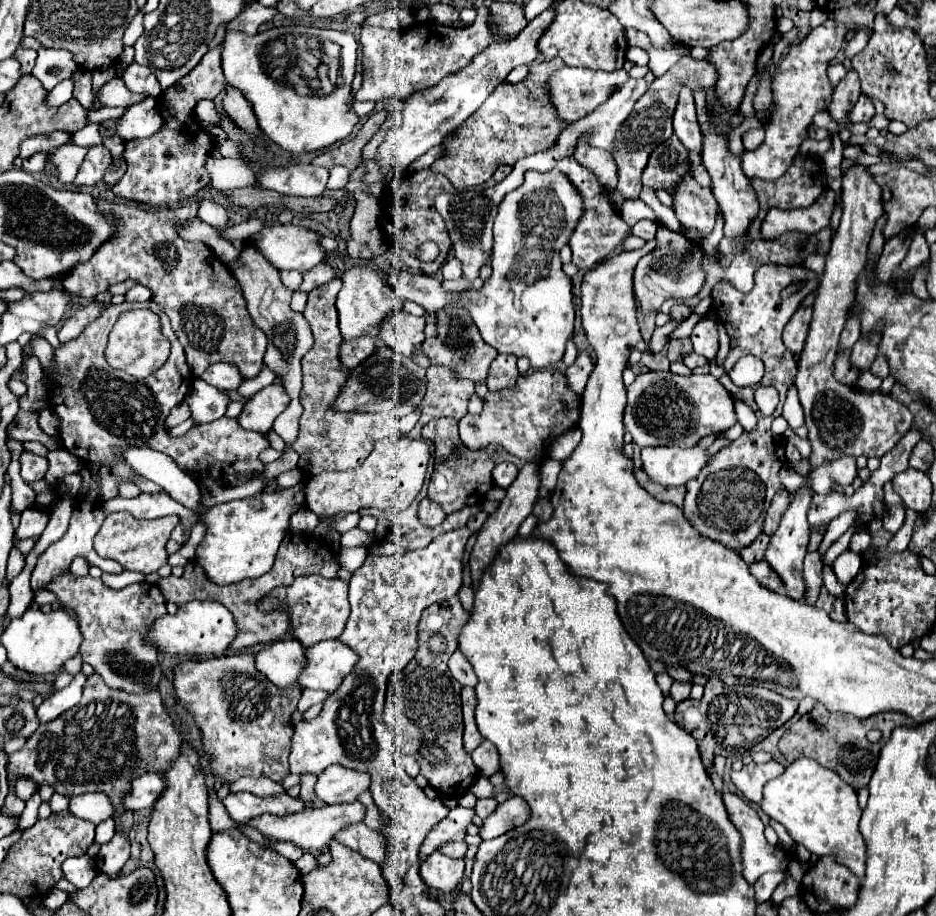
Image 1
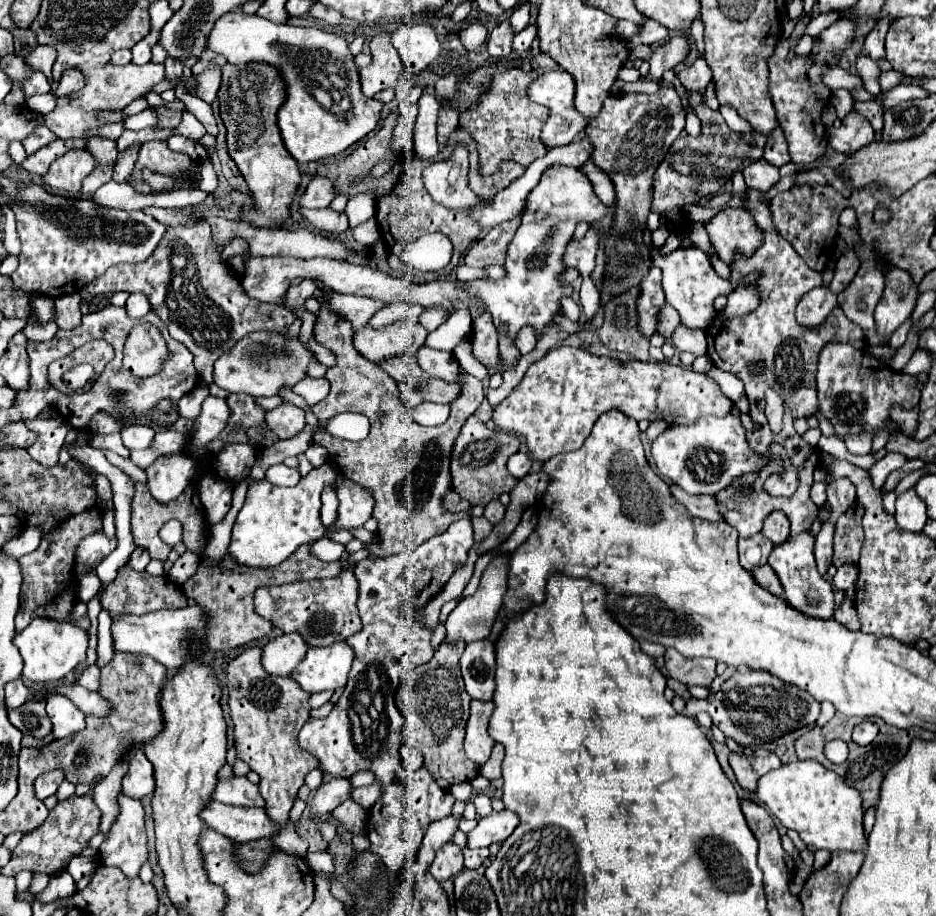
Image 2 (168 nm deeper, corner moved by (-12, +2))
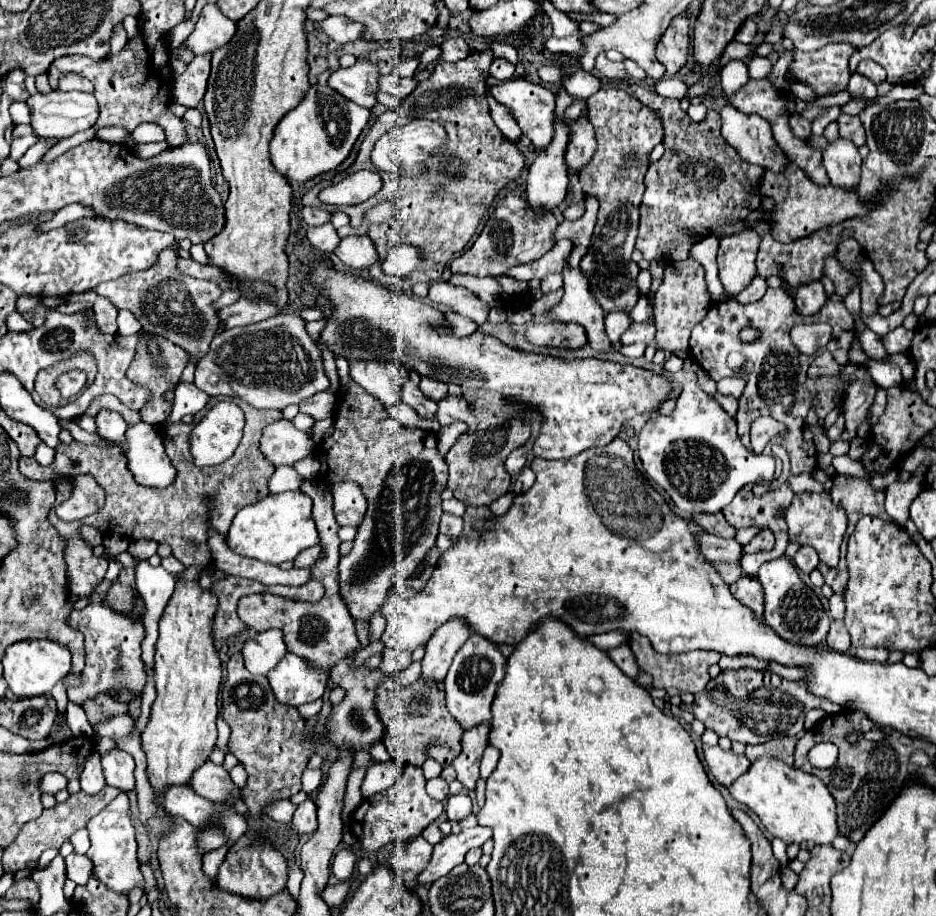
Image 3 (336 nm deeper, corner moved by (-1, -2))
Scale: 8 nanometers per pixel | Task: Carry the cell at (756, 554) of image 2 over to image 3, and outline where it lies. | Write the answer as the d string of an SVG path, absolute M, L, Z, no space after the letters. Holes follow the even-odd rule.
M709 533L695 535L699 553L709 561L723 561L723 563L739 563L743 555L743 547L737 541L715 537Z

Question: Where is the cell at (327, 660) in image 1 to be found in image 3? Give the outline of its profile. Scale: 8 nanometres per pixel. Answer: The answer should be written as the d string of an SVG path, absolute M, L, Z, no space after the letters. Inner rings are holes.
M287 653L277 667L269 671L267 679L279 703L299 707L323 697L329 675L309 669L301 657Z

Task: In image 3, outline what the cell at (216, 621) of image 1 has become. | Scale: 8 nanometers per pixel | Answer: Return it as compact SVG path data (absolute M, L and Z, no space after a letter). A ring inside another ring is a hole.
M87 603L85 609L73 609L67 617L67 625L81 631L85 637L85 669L83 669L83 687L69 689L69 701L83 707L85 701L95 699L99 693L119 701L129 703L137 699L145 685L145 671L141 661L141 641L145 637L143 621L139 617L129 617L111 611L99 603Z

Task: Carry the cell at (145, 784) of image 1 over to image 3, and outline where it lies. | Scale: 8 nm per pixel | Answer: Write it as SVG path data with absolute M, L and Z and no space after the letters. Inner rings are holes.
M111 749L105 755L101 755L101 765L103 765L103 775L107 785L117 787L121 791L131 791L135 787L135 761L131 755L119 749Z

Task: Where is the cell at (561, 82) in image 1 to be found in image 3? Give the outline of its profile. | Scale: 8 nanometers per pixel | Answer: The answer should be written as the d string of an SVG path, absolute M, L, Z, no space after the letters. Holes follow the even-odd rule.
M509 79L509 81L503 81L495 87L491 87L491 95L497 103L505 105L513 119L517 121L519 129L523 131L525 137L531 139L531 143L541 149L541 147L547 147L547 143L551 143L553 135L555 135L555 127L553 127L553 119L555 119L555 95L541 87L541 85L535 85L535 83L529 83L525 79Z

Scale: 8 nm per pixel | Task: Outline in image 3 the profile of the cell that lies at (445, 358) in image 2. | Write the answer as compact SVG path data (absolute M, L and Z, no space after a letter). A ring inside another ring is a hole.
M421 377L419 387L427 395L427 399L431 399L431 401L439 401L439 399L447 397L447 385L441 383L441 381L433 381L429 377Z

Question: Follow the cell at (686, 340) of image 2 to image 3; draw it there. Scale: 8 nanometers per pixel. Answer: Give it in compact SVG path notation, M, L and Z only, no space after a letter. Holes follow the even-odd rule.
M695 259L675 261L665 265L663 281L653 295L653 313L655 313L655 327L657 327L657 347L673 353L677 349L689 349L689 335L691 329L707 315L711 307L711 297L705 285L705 269Z

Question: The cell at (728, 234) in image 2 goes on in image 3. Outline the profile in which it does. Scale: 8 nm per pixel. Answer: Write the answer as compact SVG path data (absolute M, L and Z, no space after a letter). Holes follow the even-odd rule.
M745 229L739 235L721 239L719 243L719 279L731 295L739 295L757 275L755 257L759 251L759 235L753 229Z

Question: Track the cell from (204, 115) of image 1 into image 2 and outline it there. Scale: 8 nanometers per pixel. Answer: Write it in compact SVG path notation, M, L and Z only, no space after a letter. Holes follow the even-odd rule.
M216 65L208 67L208 71L206 71L204 75L200 75L198 79L190 79L186 89L190 89L194 83L198 83L198 85L196 85L198 97L204 99L206 103L212 103L212 101L216 99L218 87L220 87L220 67L216 67Z

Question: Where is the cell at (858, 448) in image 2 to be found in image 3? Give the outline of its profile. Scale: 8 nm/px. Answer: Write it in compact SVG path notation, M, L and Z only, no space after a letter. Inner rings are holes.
M855 379L849 387L847 387L847 399L845 399L845 423L847 423L847 431L845 431L845 441L855 439L855 429L857 425L865 419L873 397L875 397L877 385L871 379Z

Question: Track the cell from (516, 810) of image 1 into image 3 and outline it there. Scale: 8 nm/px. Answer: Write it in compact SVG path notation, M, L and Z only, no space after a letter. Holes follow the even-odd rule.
M471 827L471 829L463 829L457 835L449 835L445 839L441 839L435 847L433 847L433 855L431 855L431 863L425 867L425 871L419 875L417 885L429 885L433 881L437 881L439 877L447 875L455 865L463 863L465 853L469 849L481 847L489 837L493 835L493 831L489 827Z

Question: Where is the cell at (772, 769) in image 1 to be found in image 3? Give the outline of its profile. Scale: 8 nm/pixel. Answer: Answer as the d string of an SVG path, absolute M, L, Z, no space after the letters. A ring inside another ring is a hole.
M703 745L703 755L709 765L709 771L725 787L729 787L737 777L741 777L747 771L747 767L751 765L745 755L737 755L733 751L723 751L719 745L715 745L715 747Z

